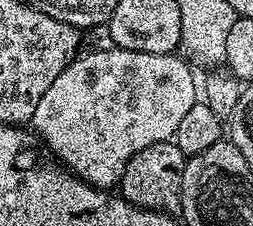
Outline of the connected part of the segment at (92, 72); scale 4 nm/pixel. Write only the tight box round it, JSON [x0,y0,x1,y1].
[31,49,199,190]

